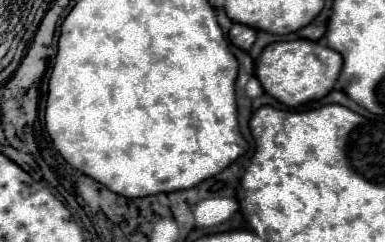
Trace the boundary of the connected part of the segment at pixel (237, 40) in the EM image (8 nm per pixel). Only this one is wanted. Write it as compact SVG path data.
M235 23L229 31L229 39L233 45L249 51L249 47L255 43L255 37L257 37L257 31L253 27L247 27L247 25L241 25L241 23Z

